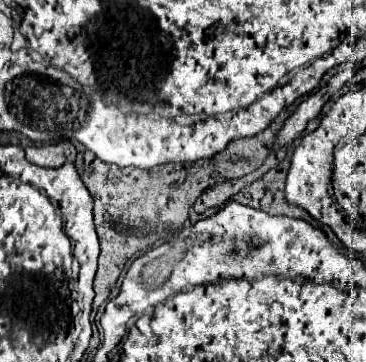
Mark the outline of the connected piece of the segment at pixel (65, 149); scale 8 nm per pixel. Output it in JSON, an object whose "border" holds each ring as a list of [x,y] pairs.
{"border":[[[57,142],[49,146],[27,146],[27,160],[37,166],[57,168],[65,162],[75,162],[75,146],[71,142]]]}

